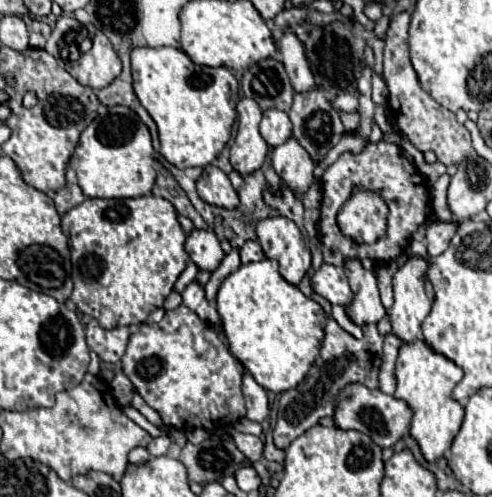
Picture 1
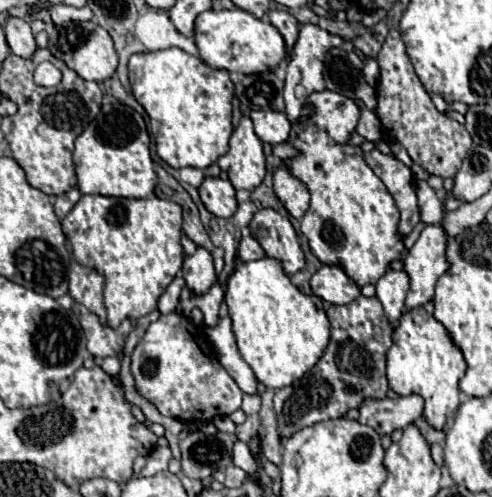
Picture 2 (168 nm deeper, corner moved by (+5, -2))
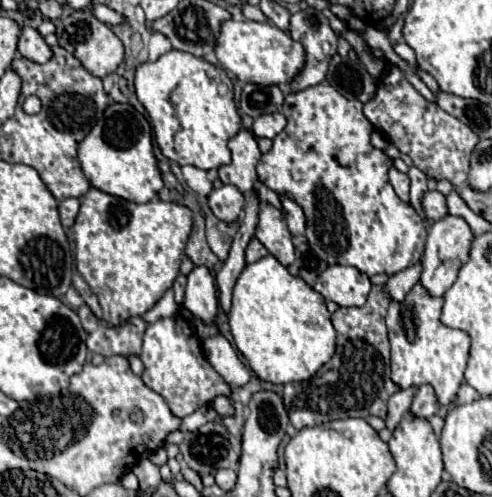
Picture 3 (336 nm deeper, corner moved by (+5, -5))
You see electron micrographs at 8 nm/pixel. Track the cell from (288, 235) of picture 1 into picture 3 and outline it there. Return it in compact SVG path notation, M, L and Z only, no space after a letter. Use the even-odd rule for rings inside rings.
M262 205L260 215L258 215L258 227L256 227L256 239L282 263L282 265L292 265L296 255L294 255L294 245L292 245L292 233L288 231L284 223L282 211L278 211L272 205Z

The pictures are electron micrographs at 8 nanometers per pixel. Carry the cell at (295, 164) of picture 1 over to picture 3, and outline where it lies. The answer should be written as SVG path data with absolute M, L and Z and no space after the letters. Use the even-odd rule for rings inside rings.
M280 197L280 201L282 201L284 219L286 219L286 223L288 223L290 233L292 233L292 235L302 235L302 233L304 233L304 223L306 223L302 207L300 207L296 201L288 199L288 197Z

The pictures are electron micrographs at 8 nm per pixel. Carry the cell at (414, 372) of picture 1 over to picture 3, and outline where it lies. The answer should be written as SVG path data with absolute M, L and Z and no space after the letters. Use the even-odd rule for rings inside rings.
M416 283L402 303L396 301L390 303L386 325L388 325L390 349L392 349L392 359L390 359L392 381L400 389L432 385L438 405L446 407L456 399L456 393L464 379L470 339L460 329L444 327L440 323L440 309L442 309L442 299L428 299L428 295L424 295L424 287Z

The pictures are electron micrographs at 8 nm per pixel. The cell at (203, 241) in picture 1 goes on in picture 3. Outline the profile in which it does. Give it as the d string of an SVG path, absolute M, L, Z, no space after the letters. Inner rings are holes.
M198 265L190 271L186 283L186 299L182 303L194 317L202 319L206 325L214 325L218 299L216 299L216 285L214 277L210 275L208 267Z

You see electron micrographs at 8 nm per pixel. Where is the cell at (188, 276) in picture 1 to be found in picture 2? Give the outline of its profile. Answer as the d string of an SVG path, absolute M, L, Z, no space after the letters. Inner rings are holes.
M176 276L176 278L172 280L172 284L164 290L164 294L162 294L160 300L158 300L158 310L160 310L160 314L170 314L170 312L174 312L174 308L176 308L176 304L178 304L178 296L180 296L182 286L184 286L184 278L182 278L182 276Z

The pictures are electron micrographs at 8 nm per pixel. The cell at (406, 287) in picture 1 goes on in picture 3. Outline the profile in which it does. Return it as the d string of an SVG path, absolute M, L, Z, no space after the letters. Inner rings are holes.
M446 215L428 227L426 249L422 255L420 283L428 291L430 297L442 297L446 293L446 289L456 281L458 269L462 267L462 263L468 261L468 247L472 243L472 239L474 239L474 235L462 217Z

